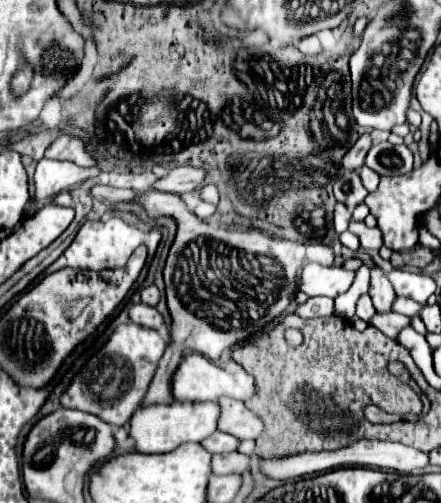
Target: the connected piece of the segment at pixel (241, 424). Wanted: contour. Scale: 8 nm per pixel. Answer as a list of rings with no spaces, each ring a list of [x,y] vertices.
[[[221,397],[219,405],[223,407],[223,417],[219,421],[219,431],[235,435],[237,439],[257,439],[265,425],[263,421],[245,407],[245,403]]]

